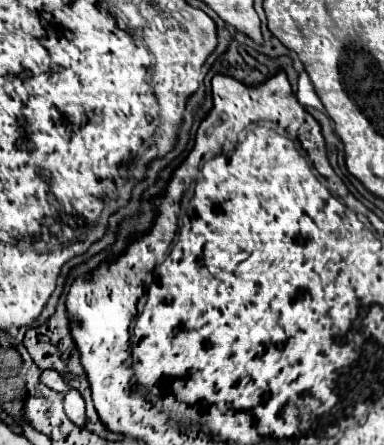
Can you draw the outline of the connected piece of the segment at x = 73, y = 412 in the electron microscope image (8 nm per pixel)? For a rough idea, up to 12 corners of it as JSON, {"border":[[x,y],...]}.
{"border":[[76,390],[64,394],[66,416],[86,426],[84,400]]}

